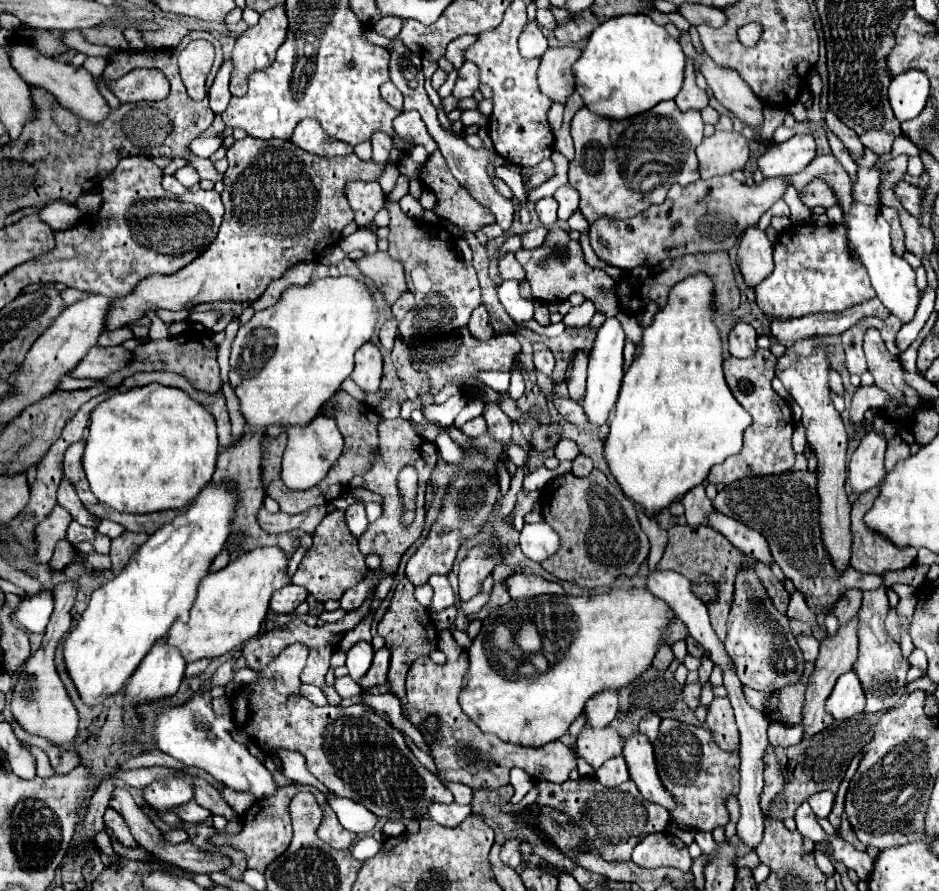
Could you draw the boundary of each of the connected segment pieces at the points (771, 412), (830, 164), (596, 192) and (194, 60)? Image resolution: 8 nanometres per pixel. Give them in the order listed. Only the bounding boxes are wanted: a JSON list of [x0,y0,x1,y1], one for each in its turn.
[[708,350,796,485],[792,154,852,216],[568,100,704,222],[178,40,214,102]]

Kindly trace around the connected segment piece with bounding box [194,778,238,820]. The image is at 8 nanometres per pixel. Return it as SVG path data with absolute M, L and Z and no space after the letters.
M196 778L194 784L196 784L196 796L194 796L194 800L196 800L200 806L208 808L212 814L224 816L226 820L232 820L232 818L238 816L238 814L228 806L228 802L222 798L222 794L220 794L216 788L212 788L206 780Z

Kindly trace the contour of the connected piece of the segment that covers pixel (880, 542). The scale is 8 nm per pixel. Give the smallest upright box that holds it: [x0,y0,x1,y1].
[850,488,916,574]

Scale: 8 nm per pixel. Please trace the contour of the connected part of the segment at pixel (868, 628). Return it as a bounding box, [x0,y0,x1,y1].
[854,586,908,712]

